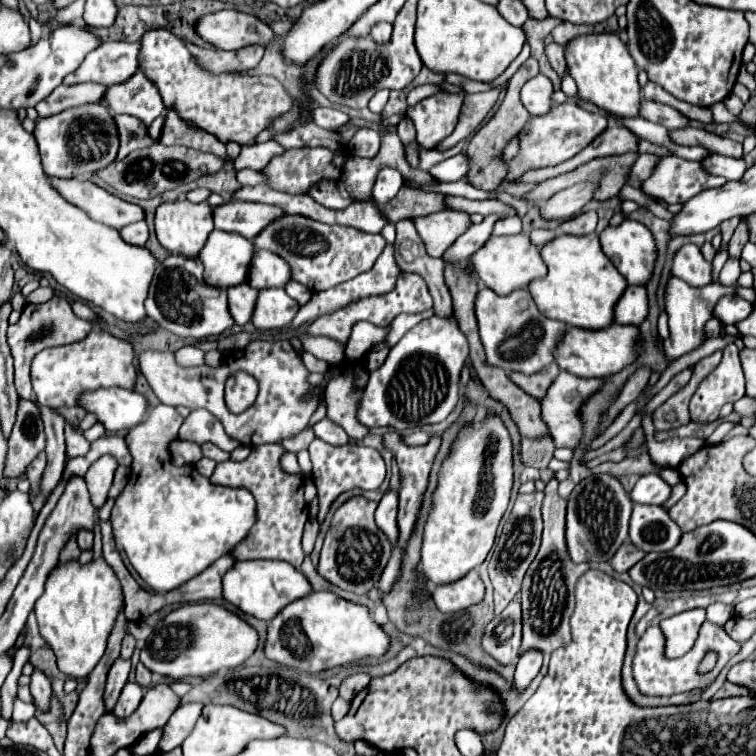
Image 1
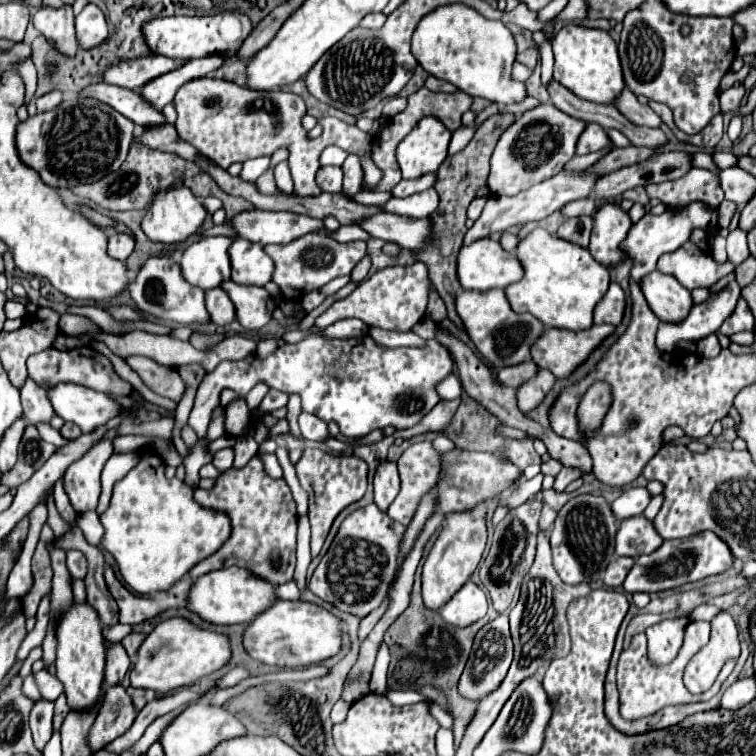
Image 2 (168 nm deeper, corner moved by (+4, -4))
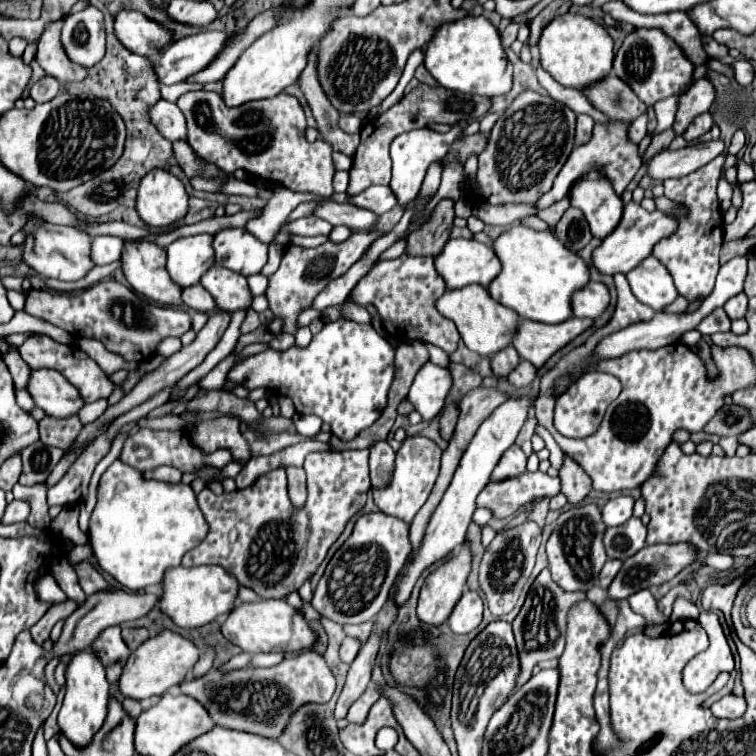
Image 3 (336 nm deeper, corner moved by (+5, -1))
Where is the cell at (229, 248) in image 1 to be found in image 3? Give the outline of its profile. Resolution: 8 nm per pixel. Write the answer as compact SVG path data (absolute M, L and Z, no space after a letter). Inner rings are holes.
M192 235L174 241L166 253L168 263L166 269L174 283L182 287L190 287L200 283L202 275L216 263L214 261L214 235Z

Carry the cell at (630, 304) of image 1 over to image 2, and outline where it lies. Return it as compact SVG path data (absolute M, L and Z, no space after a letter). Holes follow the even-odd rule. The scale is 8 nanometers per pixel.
M611 282L607 294L595 306L593 324L613 324L613 326L617 326L623 318L623 308L625 308L625 294L623 294L619 284Z

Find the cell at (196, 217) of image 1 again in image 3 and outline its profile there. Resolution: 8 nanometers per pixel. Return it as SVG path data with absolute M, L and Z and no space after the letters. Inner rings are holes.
M164 169L150 171L140 183L136 211L148 227L166 229L182 221L188 213L184 183Z

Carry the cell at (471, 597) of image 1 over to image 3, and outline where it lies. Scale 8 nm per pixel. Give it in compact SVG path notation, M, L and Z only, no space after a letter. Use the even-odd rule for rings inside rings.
M464 591L454 611L448 617L448 625L454 633L470 633L482 621L482 599L476 591Z

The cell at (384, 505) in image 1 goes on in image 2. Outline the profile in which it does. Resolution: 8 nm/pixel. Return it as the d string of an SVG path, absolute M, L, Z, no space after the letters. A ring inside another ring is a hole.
M381 460L377 464L373 486L375 486L375 504L381 510L387 510L389 504L399 494L399 474L397 474L397 464L393 460Z

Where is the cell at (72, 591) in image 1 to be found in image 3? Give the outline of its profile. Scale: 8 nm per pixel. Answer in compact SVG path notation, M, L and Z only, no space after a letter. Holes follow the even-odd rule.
M80 649L72 653L68 667L66 667L66 695L62 709L58 713L58 725L64 737L68 737L74 745L82 747L90 743L90 737L102 727L106 719L106 703L108 703L108 681L106 669L100 657L90 649Z

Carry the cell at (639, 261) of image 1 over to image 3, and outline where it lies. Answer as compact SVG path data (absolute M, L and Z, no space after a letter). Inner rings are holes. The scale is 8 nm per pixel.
M588 173L588 177L574 185L570 203L584 213L592 235L600 241L616 229L624 211L622 199L610 189L610 183L604 177L598 177L598 173Z

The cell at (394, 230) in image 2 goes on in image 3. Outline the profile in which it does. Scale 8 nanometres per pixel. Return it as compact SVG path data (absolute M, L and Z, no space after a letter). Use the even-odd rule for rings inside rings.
M326 201L318 205L314 215L322 217L330 225L346 225L350 231L372 231L376 229L380 219L376 213L368 209L354 207L350 203L336 203L336 201Z

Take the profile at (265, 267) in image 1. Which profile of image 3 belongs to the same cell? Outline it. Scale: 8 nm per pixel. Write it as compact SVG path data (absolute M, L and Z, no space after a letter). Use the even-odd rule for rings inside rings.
M224 229L216 233L214 249L218 265L246 277L260 273L268 261L268 245L246 229Z

